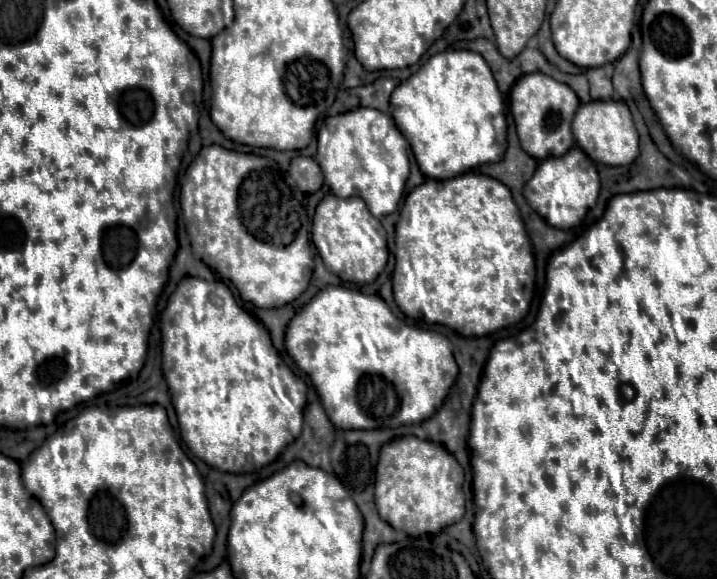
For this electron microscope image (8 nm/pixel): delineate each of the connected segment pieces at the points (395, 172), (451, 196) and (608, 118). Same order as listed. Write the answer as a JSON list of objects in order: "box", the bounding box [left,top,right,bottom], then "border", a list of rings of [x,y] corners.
[{"box":[315,108,409,218],"border":[[[357,108],[341,116],[327,118],[317,140],[319,150],[315,160],[323,170],[325,184],[335,196],[357,196],[365,200],[377,218],[397,210],[409,176],[409,154],[405,136],[387,114],[373,108]]]},{"box":[393,172,535,336],"border":[[[469,172],[453,180],[427,180],[413,188],[395,228],[393,294],[407,318],[443,324],[461,336],[487,336],[521,321],[533,296],[535,264],[519,208],[511,192],[495,178]]]},{"box":[573,100,639,166],"border":[[[593,100],[581,104],[573,118],[573,136],[581,150],[595,162],[607,166],[627,166],[639,156],[639,136],[629,108],[619,100]]]}]

